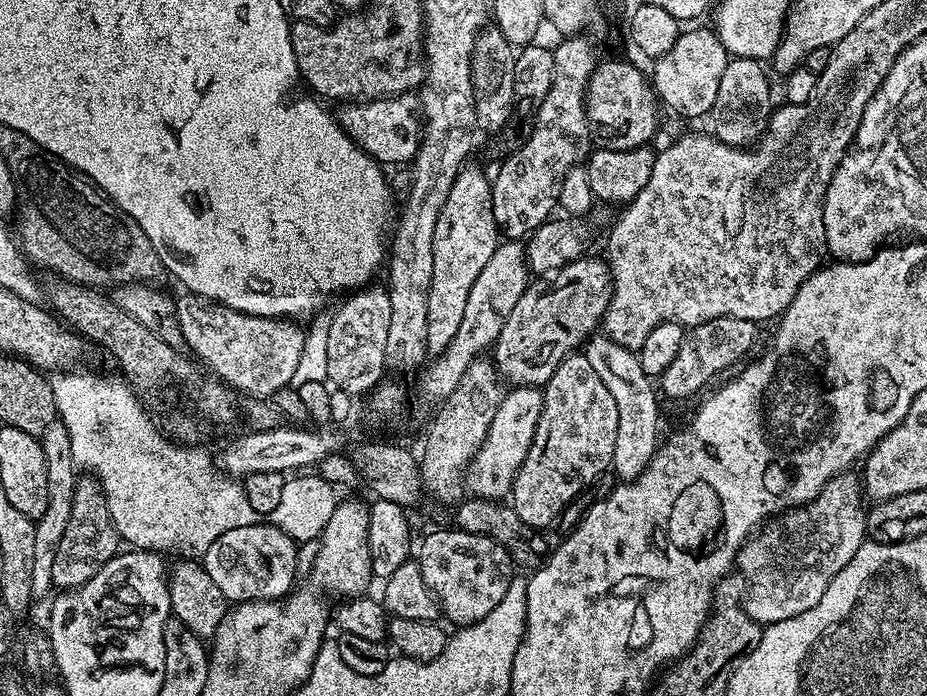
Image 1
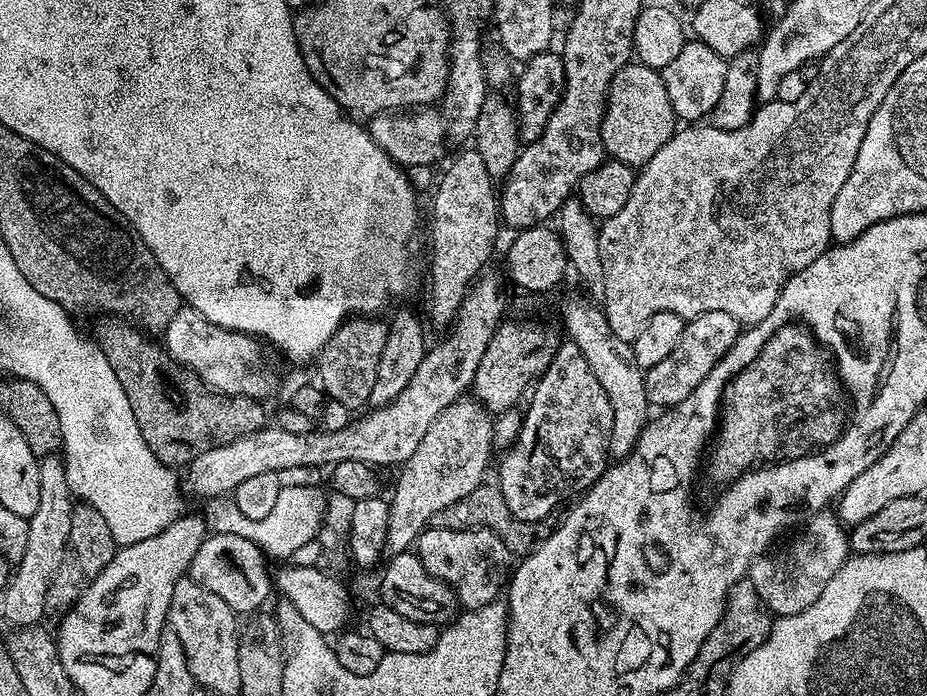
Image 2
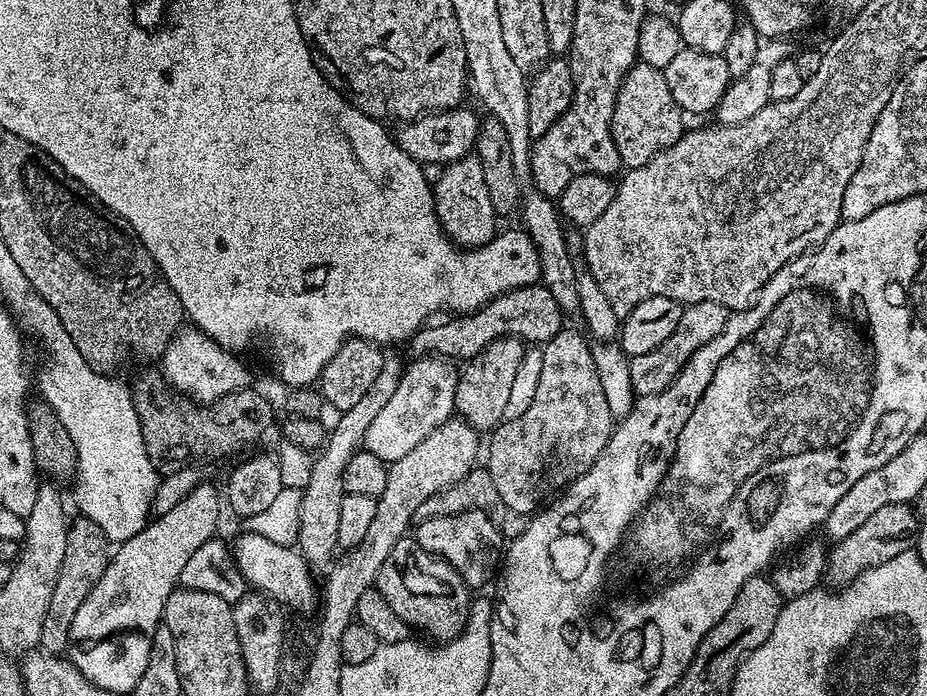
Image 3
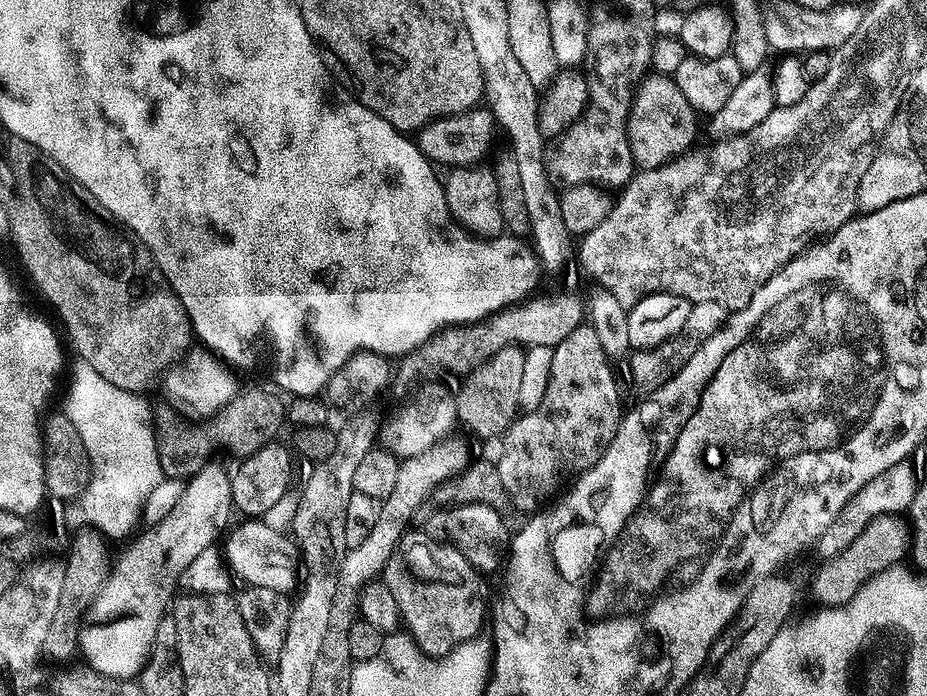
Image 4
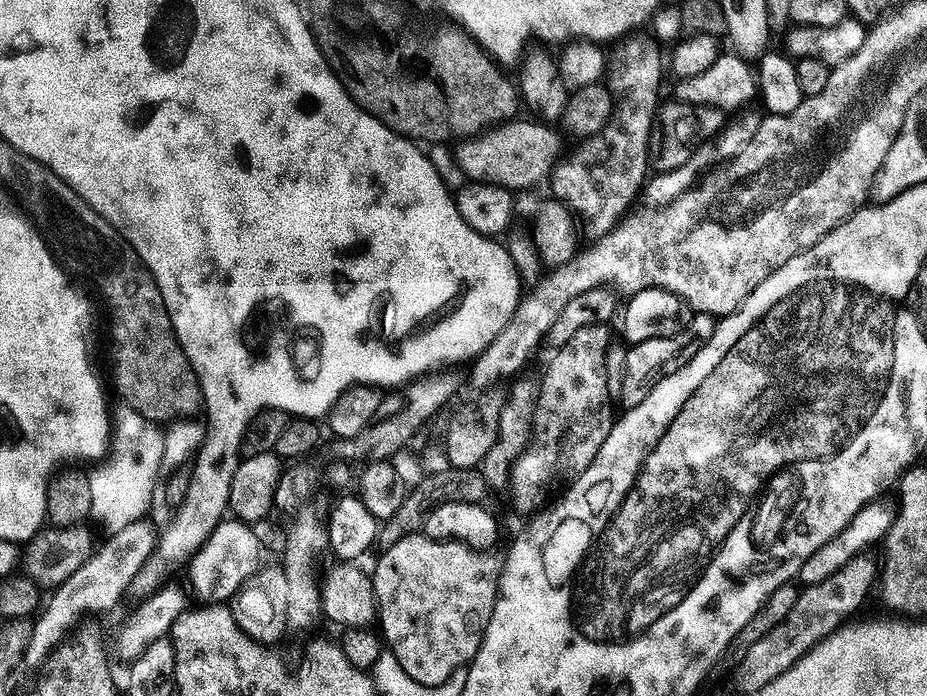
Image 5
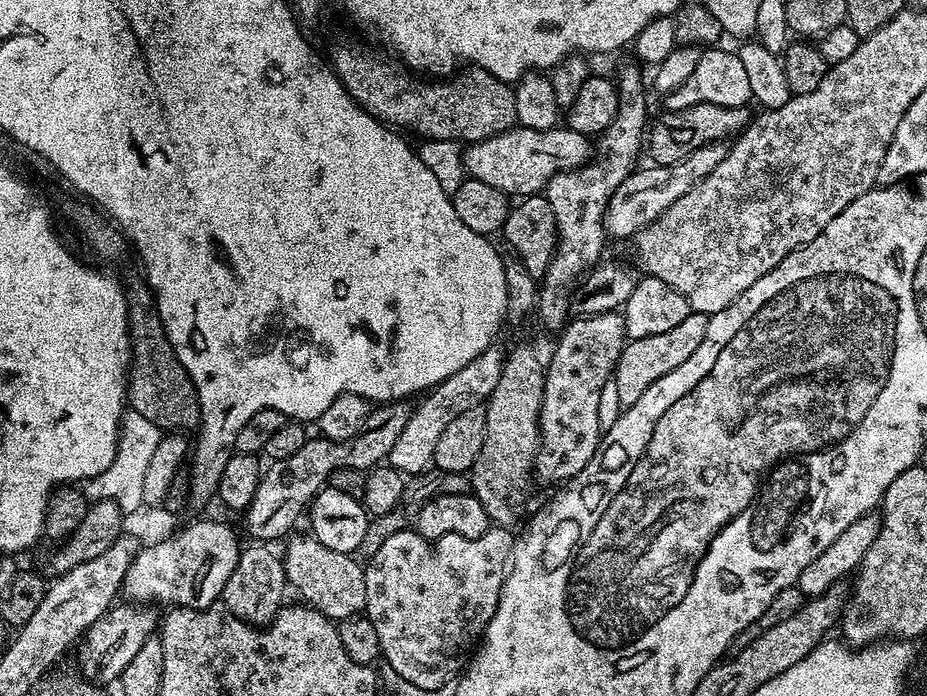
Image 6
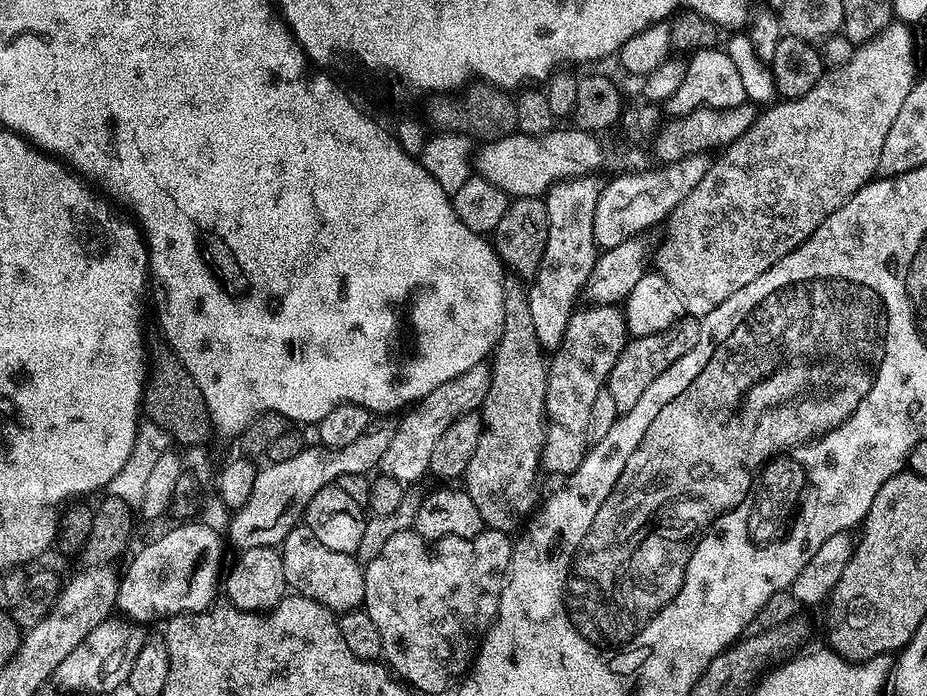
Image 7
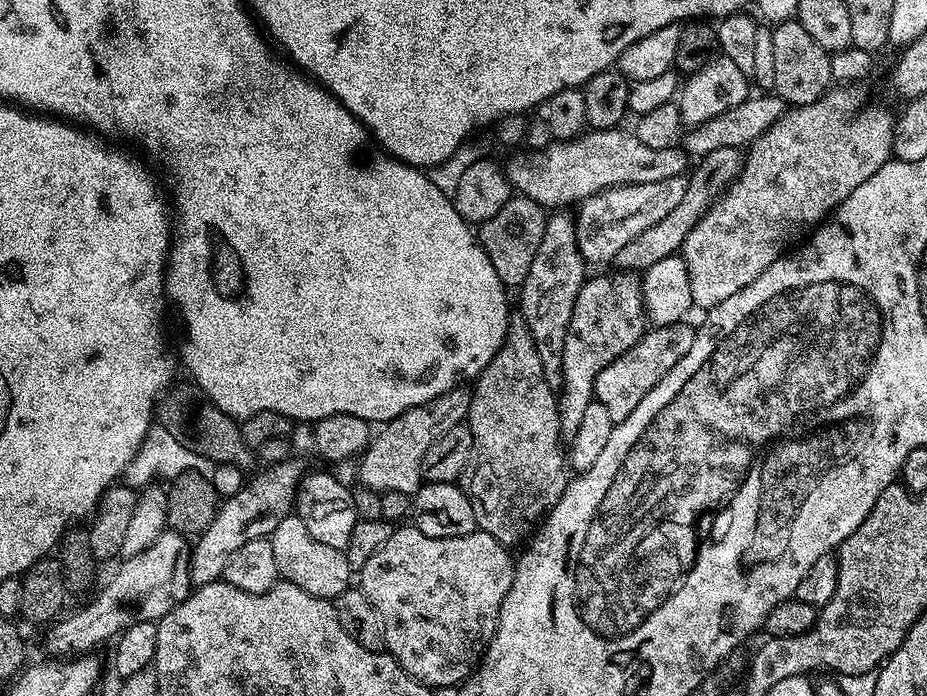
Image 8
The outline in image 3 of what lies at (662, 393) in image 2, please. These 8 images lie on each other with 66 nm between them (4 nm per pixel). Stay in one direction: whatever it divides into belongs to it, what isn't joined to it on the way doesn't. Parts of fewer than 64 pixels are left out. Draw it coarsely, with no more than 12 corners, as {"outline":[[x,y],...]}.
{"outline":[[689,304],[662,346],[631,357],[635,395],[665,392],[727,327],[730,309]]}

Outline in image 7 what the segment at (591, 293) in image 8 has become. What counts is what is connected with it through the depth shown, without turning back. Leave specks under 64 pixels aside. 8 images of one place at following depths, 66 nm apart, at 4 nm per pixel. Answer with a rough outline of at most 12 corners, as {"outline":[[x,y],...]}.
{"outline":[[608,302],[573,312],[551,353],[543,467],[571,474],[630,339]]}

